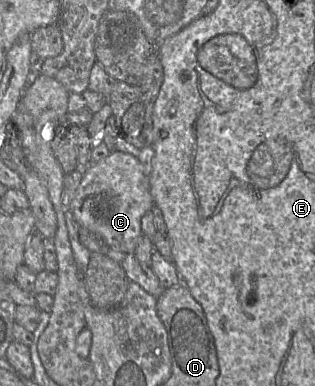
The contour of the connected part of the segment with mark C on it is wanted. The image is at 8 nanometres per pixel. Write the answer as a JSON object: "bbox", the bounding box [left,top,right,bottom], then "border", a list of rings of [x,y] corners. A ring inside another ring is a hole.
{"bbox":[71,150,153,254],"border":[[[114,150],[103,160],[84,169],[71,212],[79,226],[100,237],[109,248],[130,254],[135,253],[143,236],[142,217],[153,207],[150,174],[145,172],[137,157]]]}

